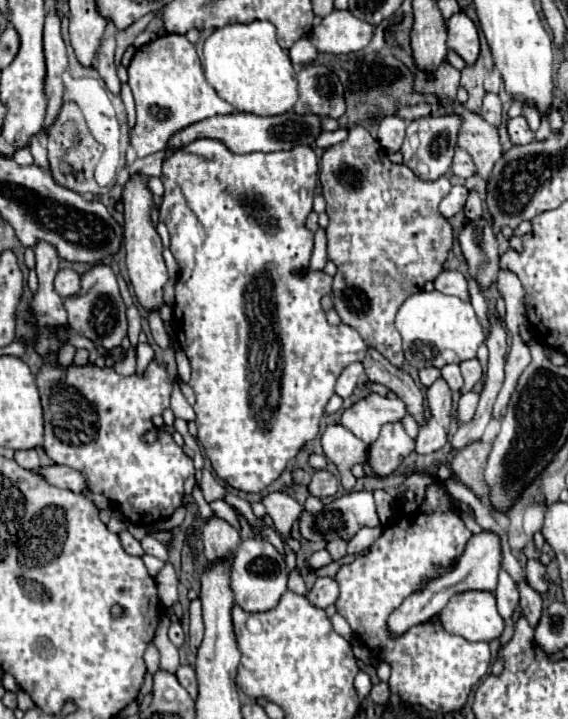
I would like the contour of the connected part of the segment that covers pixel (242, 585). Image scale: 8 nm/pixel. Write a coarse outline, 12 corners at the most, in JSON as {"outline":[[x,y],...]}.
{"outline":[[259,537],[239,545],[231,569],[235,603],[269,611],[289,569]]}

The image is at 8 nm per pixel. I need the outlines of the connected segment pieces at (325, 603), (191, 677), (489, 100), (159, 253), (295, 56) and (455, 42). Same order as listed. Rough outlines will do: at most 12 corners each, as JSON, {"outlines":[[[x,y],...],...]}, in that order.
{"outlines":[[[317,577],[309,593],[315,607],[325,609],[337,601],[339,583]],[[189,665],[177,669],[177,681],[197,697],[195,669]],[[495,93],[483,99],[481,117],[499,127],[503,121],[501,101]],[[149,177],[123,185],[127,271],[139,303],[161,307],[163,247]],[[301,37],[289,55],[295,63],[305,65],[317,57],[309,37]],[[463,11],[447,21],[447,45],[467,63],[479,55],[479,33]]]}

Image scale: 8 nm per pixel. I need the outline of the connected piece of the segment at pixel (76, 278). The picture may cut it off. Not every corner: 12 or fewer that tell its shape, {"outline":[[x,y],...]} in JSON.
{"outline":[[73,269],[55,275],[55,291],[71,297],[81,289],[81,275]]}

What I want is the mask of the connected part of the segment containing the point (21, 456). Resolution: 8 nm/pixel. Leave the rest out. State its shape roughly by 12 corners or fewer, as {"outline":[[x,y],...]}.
{"outline":[[35,449],[15,451],[15,461],[23,469],[39,469]]}

